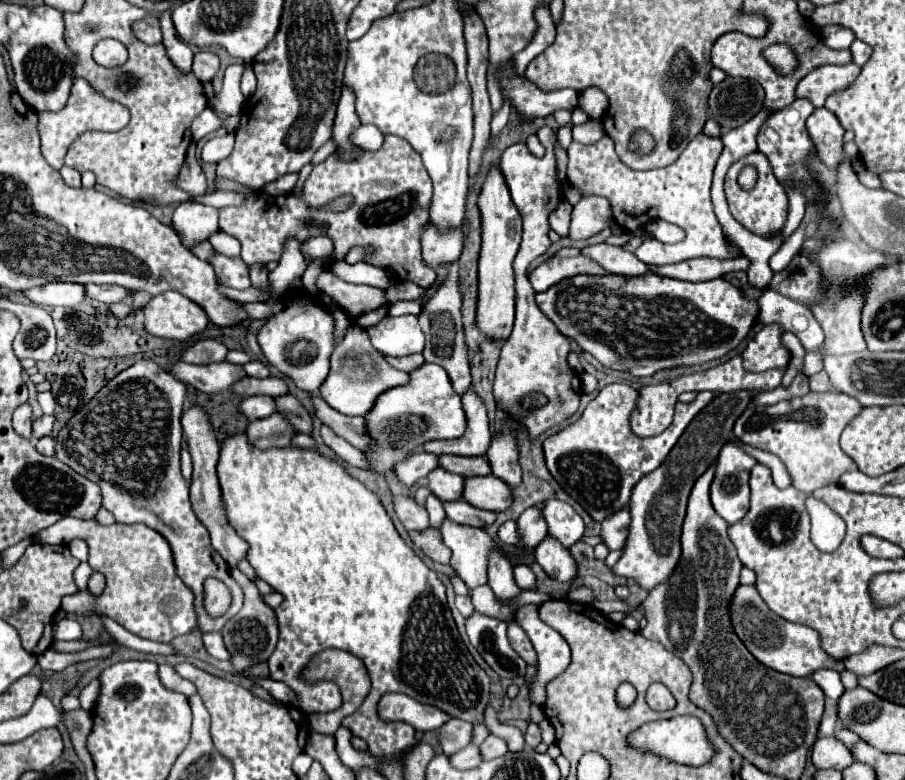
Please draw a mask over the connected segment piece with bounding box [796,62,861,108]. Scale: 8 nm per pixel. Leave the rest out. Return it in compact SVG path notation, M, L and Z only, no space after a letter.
M857 64L843 66L821 66L815 72L807 74L796 88L796 98L808 98L815 108L823 107L829 92L843 90L859 76L861 68Z

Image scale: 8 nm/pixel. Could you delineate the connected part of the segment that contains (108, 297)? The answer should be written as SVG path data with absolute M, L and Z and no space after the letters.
M87 284L87 286L85 286L85 292L87 292L87 298L93 298L93 300L99 300L99 302L105 302L105 304L111 304L111 302L123 300L123 296L127 296L129 290L125 290L125 288L121 288L121 286L97 286L97 284Z

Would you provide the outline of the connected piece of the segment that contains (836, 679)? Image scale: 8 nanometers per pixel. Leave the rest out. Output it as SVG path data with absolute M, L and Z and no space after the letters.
M817 670L815 674L811 674L811 680L815 680L831 700L839 700L845 690L841 684L841 674L837 670Z

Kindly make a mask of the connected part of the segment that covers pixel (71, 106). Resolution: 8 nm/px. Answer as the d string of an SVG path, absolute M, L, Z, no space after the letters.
M75 78L69 102L59 112L41 112L39 114L39 132L41 132L41 152L47 164L51 164L55 170L63 166L65 152L69 150L69 144L73 140L87 132L87 130L101 130L101 132L117 132L129 122L129 110L121 106L119 102L113 102L101 94L97 94L95 88L83 78Z

